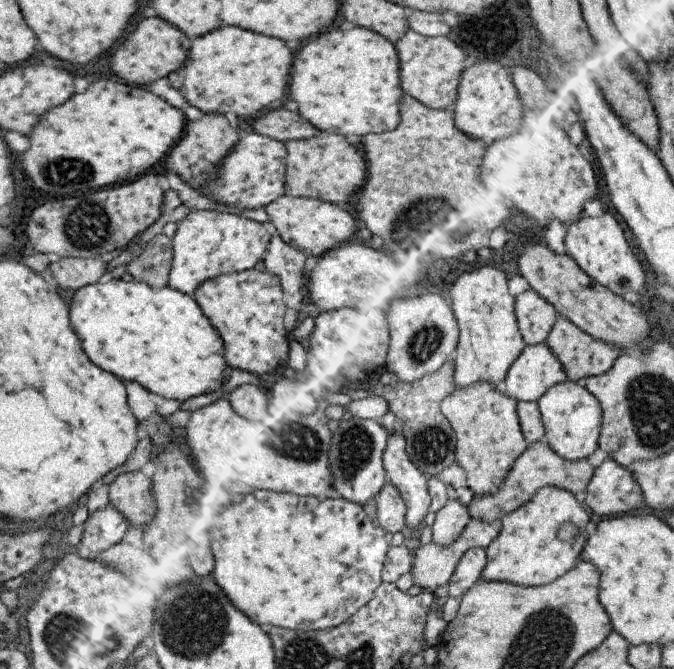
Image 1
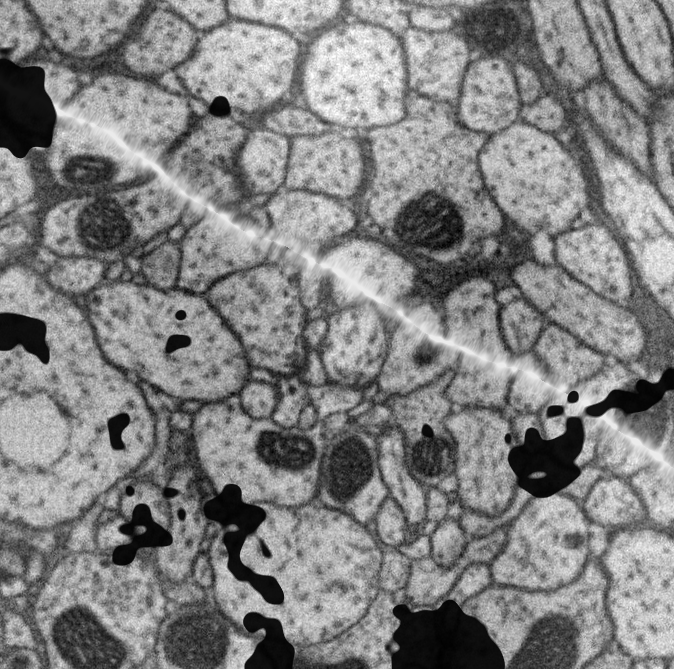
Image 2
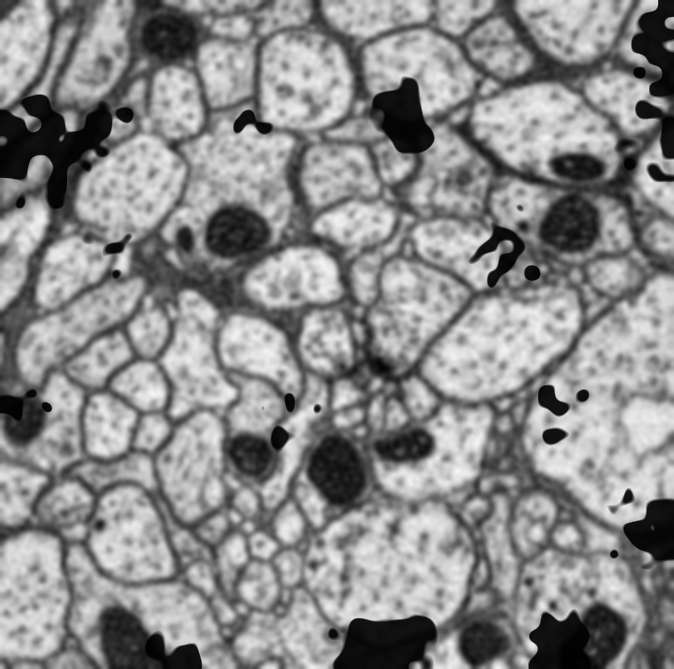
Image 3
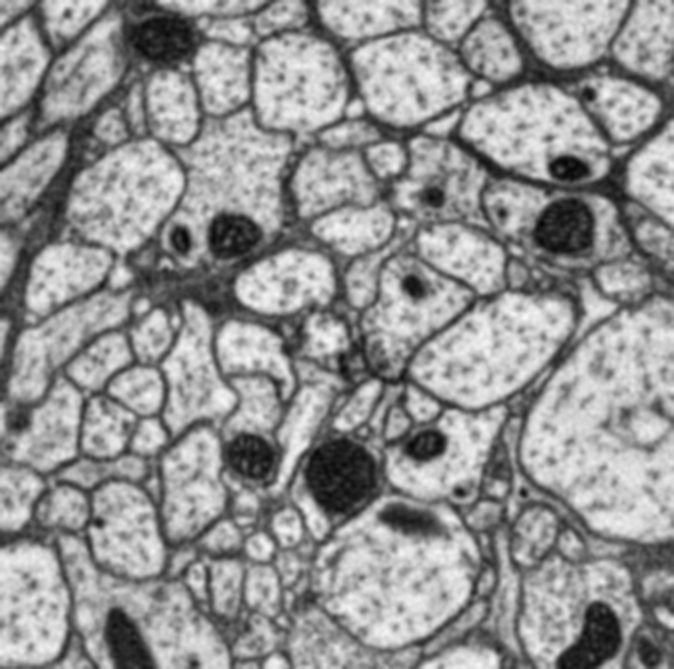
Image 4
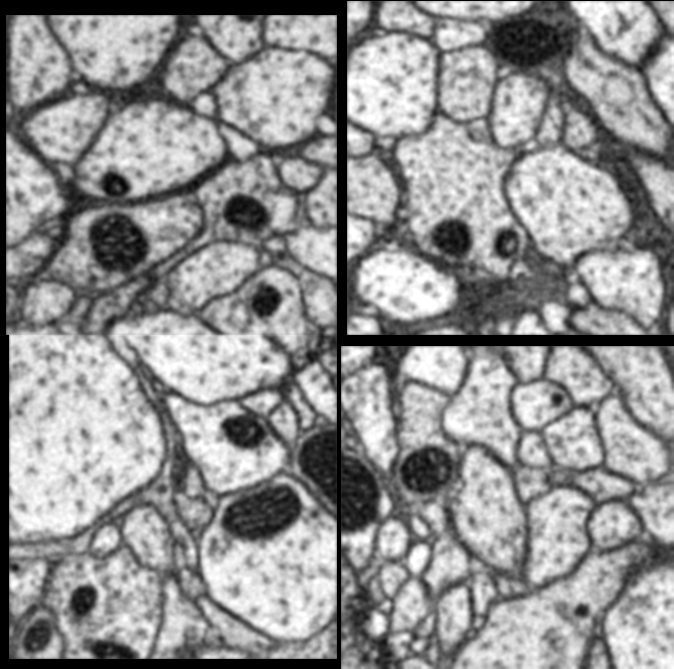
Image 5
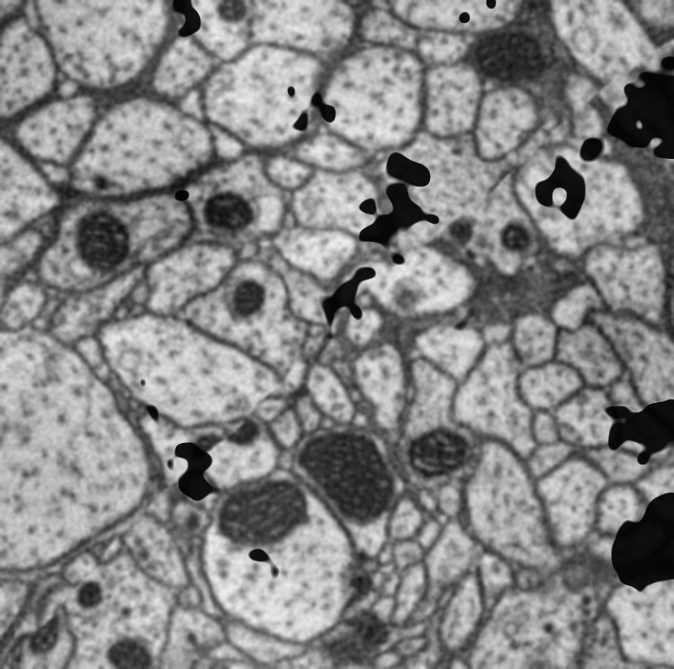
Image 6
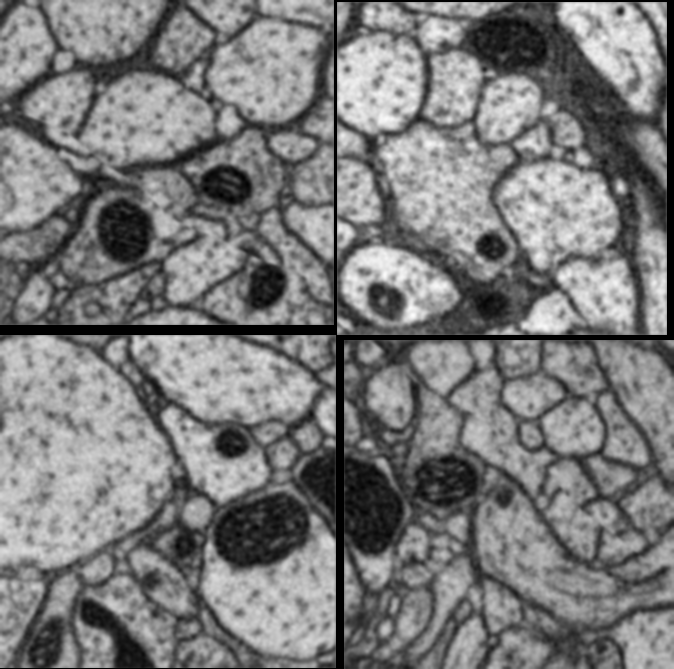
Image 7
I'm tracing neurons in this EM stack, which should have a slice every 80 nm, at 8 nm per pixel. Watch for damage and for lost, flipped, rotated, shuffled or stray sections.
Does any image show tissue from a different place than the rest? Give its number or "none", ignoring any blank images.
none

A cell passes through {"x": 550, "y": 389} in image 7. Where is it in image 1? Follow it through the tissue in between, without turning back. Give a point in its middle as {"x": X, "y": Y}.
{"x": 536, "y": 369}

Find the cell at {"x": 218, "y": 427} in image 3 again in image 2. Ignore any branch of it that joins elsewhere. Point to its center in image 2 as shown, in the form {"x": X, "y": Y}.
{"x": 488, "y": 460}

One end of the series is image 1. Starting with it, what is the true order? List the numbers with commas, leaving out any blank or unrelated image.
1, 2, 3, 4, 5, 6, 7

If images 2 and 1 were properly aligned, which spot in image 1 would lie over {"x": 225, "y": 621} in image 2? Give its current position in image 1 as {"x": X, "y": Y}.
{"x": 224, "y": 611}

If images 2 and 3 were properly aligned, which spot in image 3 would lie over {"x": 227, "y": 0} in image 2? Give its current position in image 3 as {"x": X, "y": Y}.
{"x": 440, "y": 4}

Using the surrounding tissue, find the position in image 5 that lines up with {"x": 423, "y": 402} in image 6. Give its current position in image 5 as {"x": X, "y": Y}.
{"x": 414, "y": 424}

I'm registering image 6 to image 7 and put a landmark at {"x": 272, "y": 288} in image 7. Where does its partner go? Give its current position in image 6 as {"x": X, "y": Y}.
{"x": 252, "y": 302}

